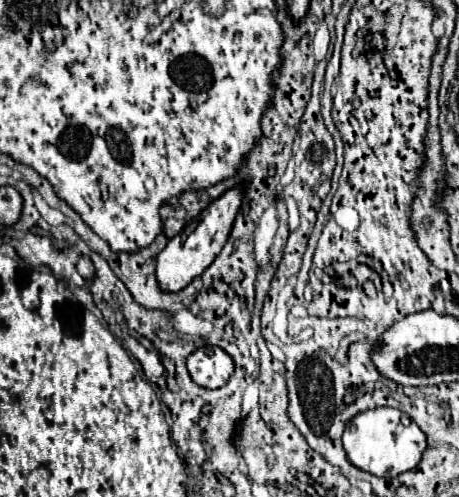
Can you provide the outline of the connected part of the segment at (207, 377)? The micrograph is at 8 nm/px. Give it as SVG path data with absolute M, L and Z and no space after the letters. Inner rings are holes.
M217 346L197 348L191 360L187 360L187 370L193 382L203 388L221 388L233 374L233 368L235 364L231 356Z

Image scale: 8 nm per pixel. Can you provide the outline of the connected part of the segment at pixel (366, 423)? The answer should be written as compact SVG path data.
M375 408L357 414L343 434L343 448L347 458L357 468L375 476L397 476L413 470L427 448L427 436L397 408Z

